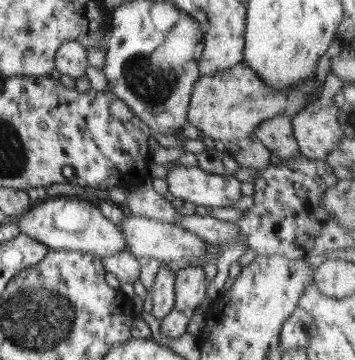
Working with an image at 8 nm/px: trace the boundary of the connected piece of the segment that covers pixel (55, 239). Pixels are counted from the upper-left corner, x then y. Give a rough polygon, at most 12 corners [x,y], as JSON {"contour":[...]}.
{"contour":[[51,197],[18,217],[49,250],[127,251],[97,202]]}

